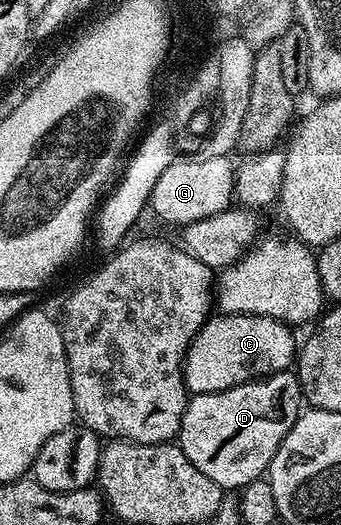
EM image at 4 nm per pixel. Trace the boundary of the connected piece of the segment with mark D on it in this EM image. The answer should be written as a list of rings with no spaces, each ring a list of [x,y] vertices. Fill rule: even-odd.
[[[291,371],[263,375],[225,391],[197,393],[187,402],[177,444],[185,451],[193,467],[197,467],[209,479],[213,479],[213,483],[217,483],[220,489],[239,491],[250,481],[260,480],[266,474],[273,455],[277,455],[277,447],[281,447],[285,435],[289,435],[304,405],[303,385],[299,382],[298,376]]]

